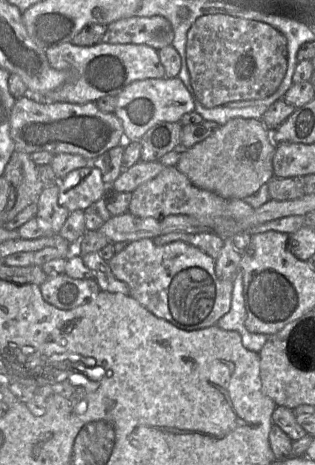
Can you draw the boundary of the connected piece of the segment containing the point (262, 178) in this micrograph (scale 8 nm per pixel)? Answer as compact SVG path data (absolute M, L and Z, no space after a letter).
M238 117L219 126L208 138L183 152L176 167L200 189L226 200L243 200L273 178L275 150L272 133L262 120Z

